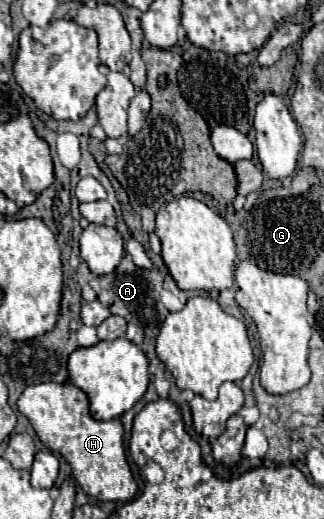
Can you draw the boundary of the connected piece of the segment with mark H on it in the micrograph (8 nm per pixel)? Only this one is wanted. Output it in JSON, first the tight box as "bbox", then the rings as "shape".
{"bbox":[17,381,137,501],"shape":[[[53,381],[29,385],[19,395],[17,407],[29,419],[41,443],[57,451],[71,465],[73,477],[89,497],[97,501],[129,501],[135,497],[137,483],[125,457],[121,421],[95,421],[89,415],[87,395],[79,387]]]}

